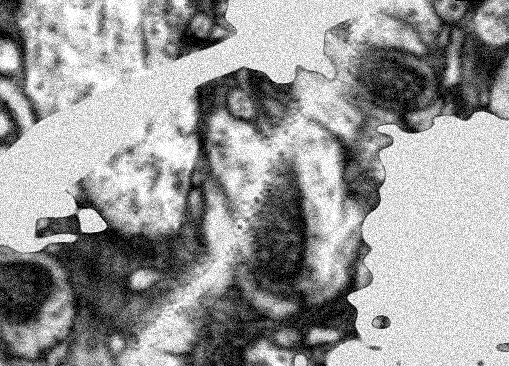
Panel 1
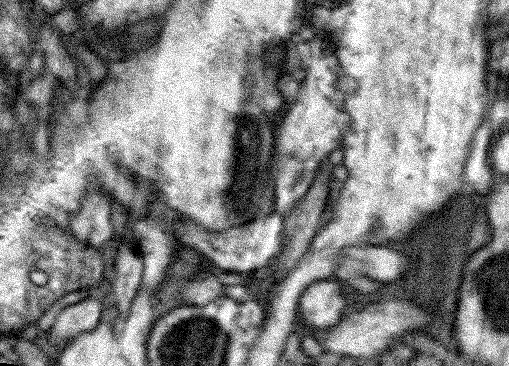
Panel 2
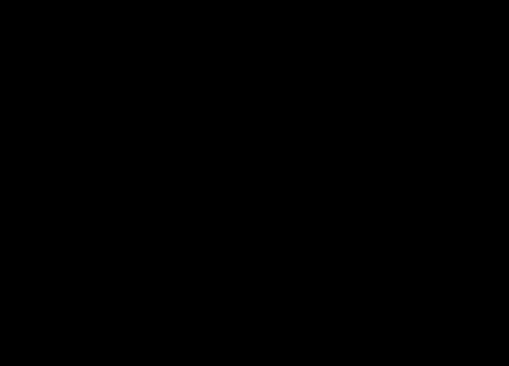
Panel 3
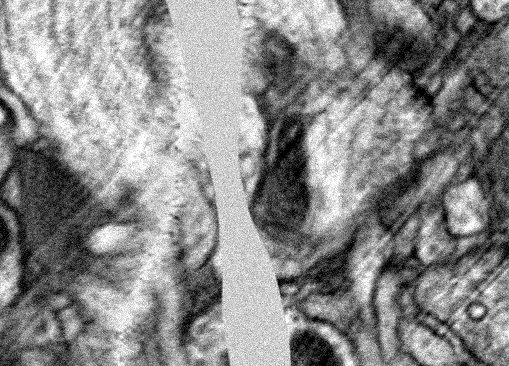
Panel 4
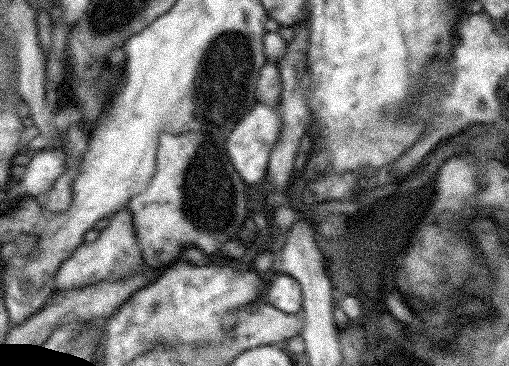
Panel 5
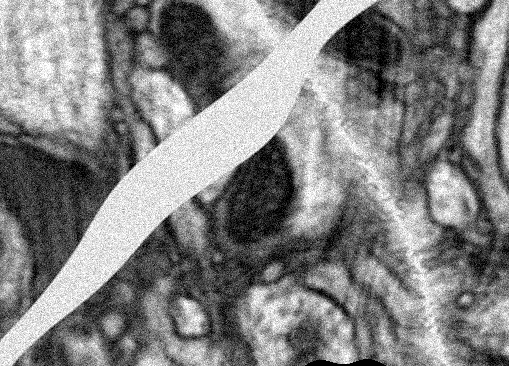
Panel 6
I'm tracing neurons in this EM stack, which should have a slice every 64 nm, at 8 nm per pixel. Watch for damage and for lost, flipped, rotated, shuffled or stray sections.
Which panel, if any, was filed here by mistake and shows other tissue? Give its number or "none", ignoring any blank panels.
none

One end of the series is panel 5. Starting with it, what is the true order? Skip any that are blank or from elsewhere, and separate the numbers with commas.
5, 6, 1, 4, 2

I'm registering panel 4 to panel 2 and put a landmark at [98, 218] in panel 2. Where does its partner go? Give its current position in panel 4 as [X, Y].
[430, 237]

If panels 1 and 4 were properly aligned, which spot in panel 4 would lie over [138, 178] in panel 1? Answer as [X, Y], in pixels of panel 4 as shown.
[102, 119]

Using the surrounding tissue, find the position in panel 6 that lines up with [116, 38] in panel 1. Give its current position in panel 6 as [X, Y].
[45, 36]

